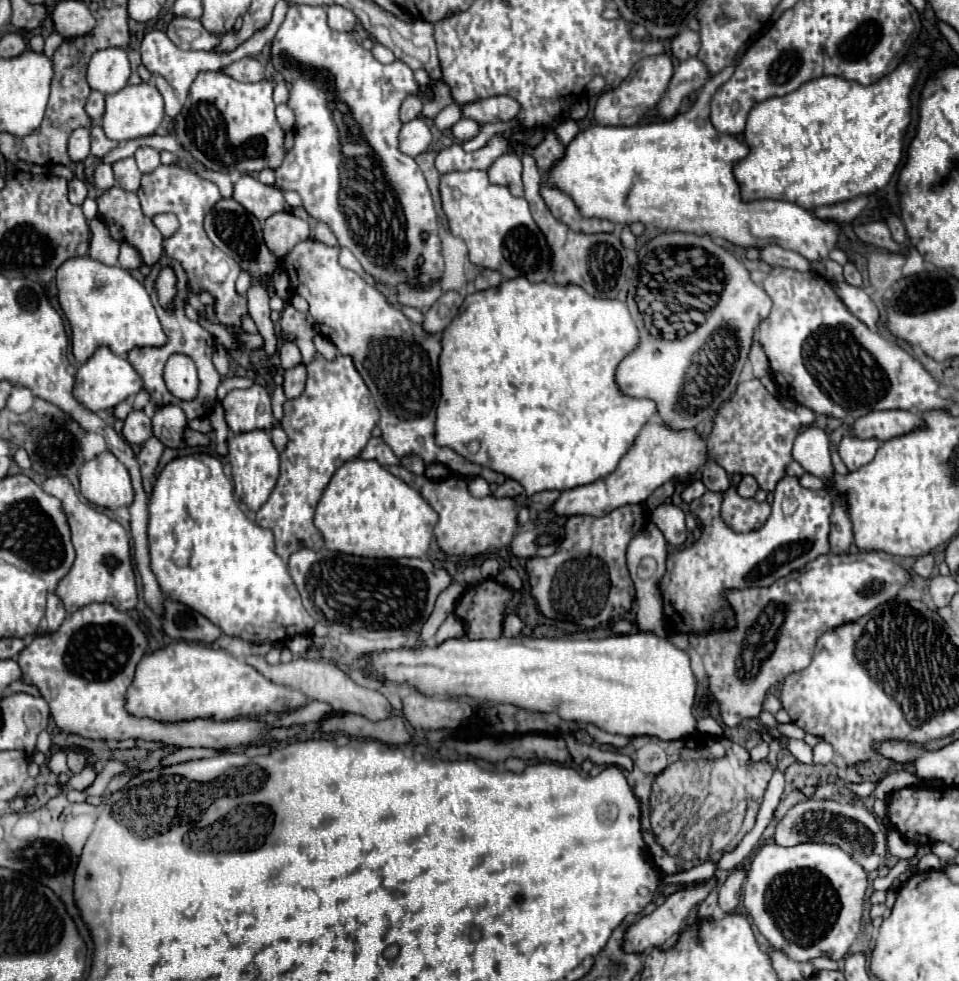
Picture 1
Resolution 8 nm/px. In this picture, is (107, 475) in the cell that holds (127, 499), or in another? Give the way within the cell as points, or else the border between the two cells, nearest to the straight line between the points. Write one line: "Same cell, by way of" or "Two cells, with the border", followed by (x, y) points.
Same cell, by way of (119, 488)

